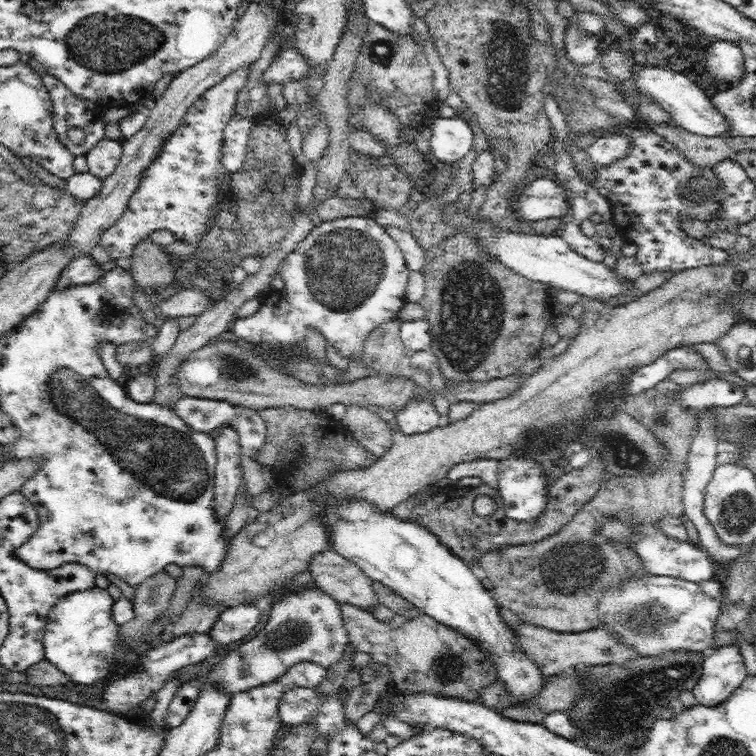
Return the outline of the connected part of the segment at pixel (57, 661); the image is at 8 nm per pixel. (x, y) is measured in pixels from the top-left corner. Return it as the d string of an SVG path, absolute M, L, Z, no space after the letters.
M92 588L60 598L49 611L43 646L45 658L76 684L104 682L114 672L115 653L120 642L119 626L113 618L113 604L107 590Z

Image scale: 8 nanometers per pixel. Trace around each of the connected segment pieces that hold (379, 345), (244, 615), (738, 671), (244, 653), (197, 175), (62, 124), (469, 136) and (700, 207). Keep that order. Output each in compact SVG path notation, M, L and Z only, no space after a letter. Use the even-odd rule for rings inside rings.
M399 317L389 320L374 328L366 339L362 360L375 370L375 374L405 373L408 352L399 335L401 322Z
M240 604L236 608L228 607L220 614L218 623L213 627L213 630L208 633L210 639L215 644L228 645L236 640L240 640L250 634L258 622L260 622L261 608L258 604Z
M732 644L725 645L710 651L704 658L691 692L698 703L718 706L748 675L740 649Z
M316 586L310 589L298 589L294 590L294 592L287 592L280 602L272 605L270 618L260 634L230 652L213 670L198 677L200 689L202 686L206 686L208 682L213 682L215 686L225 690L231 698L237 692L244 692L249 688L277 681L294 664L306 661L318 664L328 670L341 662L349 642L347 636L340 604L330 595L324 593Z
M242 67L225 76L190 106L178 129L154 158L154 163L146 168L122 216L102 234L99 244L112 259L130 258L134 248L155 230L168 229L176 241L194 244L200 241L208 225L212 226L210 210L218 204L218 190L226 188L220 184L231 176L221 161L224 130L236 114L238 92L248 82L248 70L249 67Z
M48 71L41 74L53 103L53 128L63 146L74 156L86 155L96 144L105 139L105 123L102 116L86 106L85 100L77 97L63 83ZM76 127L86 133L81 144L74 144L68 138L68 130Z
M438 117L428 125L432 130L430 148L440 162L452 167L473 149L474 134L467 121Z
M634 130L631 136L631 154L618 160L611 166L595 166L590 175L584 175L578 171L589 186L596 188L600 195L604 195L612 207L614 226L619 231L622 240L626 243L635 244L638 253L634 258L638 259L638 266L642 267L642 273L652 274L656 271L672 270L675 274L700 266L716 266L724 264L728 260L729 252L712 248L702 243L702 240L690 237L682 230L682 221L687 218L696 218L706 222L713 221L717 210L721 209L724 198L724 184L713 169L700 169L692 165L682 152L678 151L672 143L654 134L650 130Z

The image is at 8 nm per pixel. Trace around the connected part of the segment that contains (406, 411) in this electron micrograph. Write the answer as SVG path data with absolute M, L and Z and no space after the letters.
M416 396L402 410L394 412L400 430L407 435L428 432L444 424L432 401Z

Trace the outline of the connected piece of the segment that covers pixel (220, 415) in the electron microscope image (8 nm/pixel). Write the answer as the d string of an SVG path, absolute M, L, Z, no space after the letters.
M182 395L172 409L191 429L209 434L216 434L236 416L236 406L228 401L194 398L188 395Z

